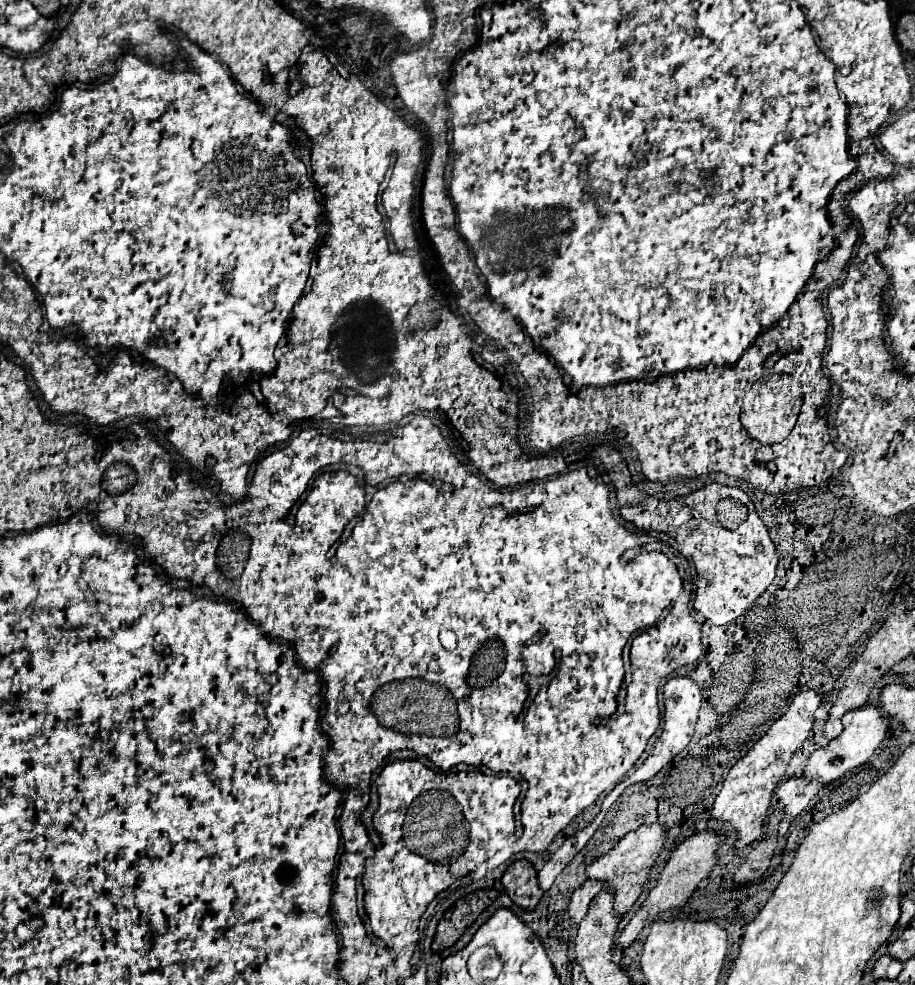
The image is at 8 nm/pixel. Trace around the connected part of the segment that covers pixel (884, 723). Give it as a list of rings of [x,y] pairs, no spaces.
[[[865,704],[861,708],[849,710],[843,716],[843,726],[845,726],[843,732],[835,740],[831,740],[827,746],[823,746],[815,754],[811,754],[803,776],[813,776],[827,784],[827,782],[843,776],[845,772],[851,772],[855,768],[863,766],[873,756],[873,752],[881,746],[881,742],[885,740],[885,736],[889,734],[889,728],[891,728],[889,716],[873,704]]]

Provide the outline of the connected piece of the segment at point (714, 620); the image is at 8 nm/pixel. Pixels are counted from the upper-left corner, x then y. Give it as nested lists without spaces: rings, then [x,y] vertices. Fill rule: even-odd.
[[[709,484],[689,496],[677,500],[657,500],[653,496],[617,496],[621,518],[635,524],[639,530],[663,532],[667,534],[668,543],[676,552],[687,554],[697,570],[695,582],[695,610],[705,616],[715,626],[735,622],[755,600],[767,590],[775,578],[779,564],[779,554],[773,540],[757,516],[751,498],[731,486]],[[725,498],[735,498],[749,508],[747,522],[739,524],[735,530],[721,526],[717,518],[717,504]]]

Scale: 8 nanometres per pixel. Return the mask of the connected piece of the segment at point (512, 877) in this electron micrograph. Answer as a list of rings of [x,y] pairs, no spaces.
[[[517,860],[505,870],[503,888],[509,898],[525,910],[533,910],[543,896],[537,884],[537,872],[527,860]]]

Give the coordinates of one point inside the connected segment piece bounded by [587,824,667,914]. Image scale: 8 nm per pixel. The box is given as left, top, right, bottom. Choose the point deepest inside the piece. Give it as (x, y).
(626, 868)

